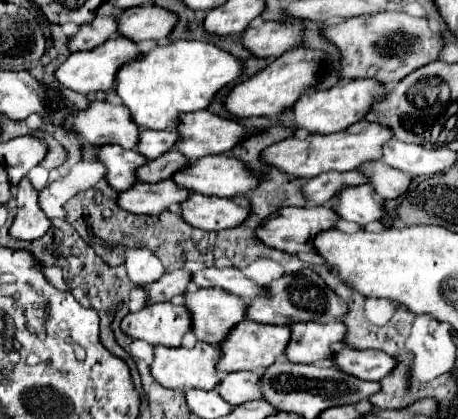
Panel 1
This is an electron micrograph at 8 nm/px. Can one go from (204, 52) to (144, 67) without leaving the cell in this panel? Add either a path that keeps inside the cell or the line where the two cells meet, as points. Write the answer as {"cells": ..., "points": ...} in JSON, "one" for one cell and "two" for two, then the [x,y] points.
{"cells":"one","points":[[175,77]]}

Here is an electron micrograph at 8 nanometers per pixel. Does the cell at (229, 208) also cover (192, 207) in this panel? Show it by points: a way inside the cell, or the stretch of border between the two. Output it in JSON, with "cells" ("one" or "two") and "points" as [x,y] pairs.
{"cells":"one","points":[[211,207]]}

